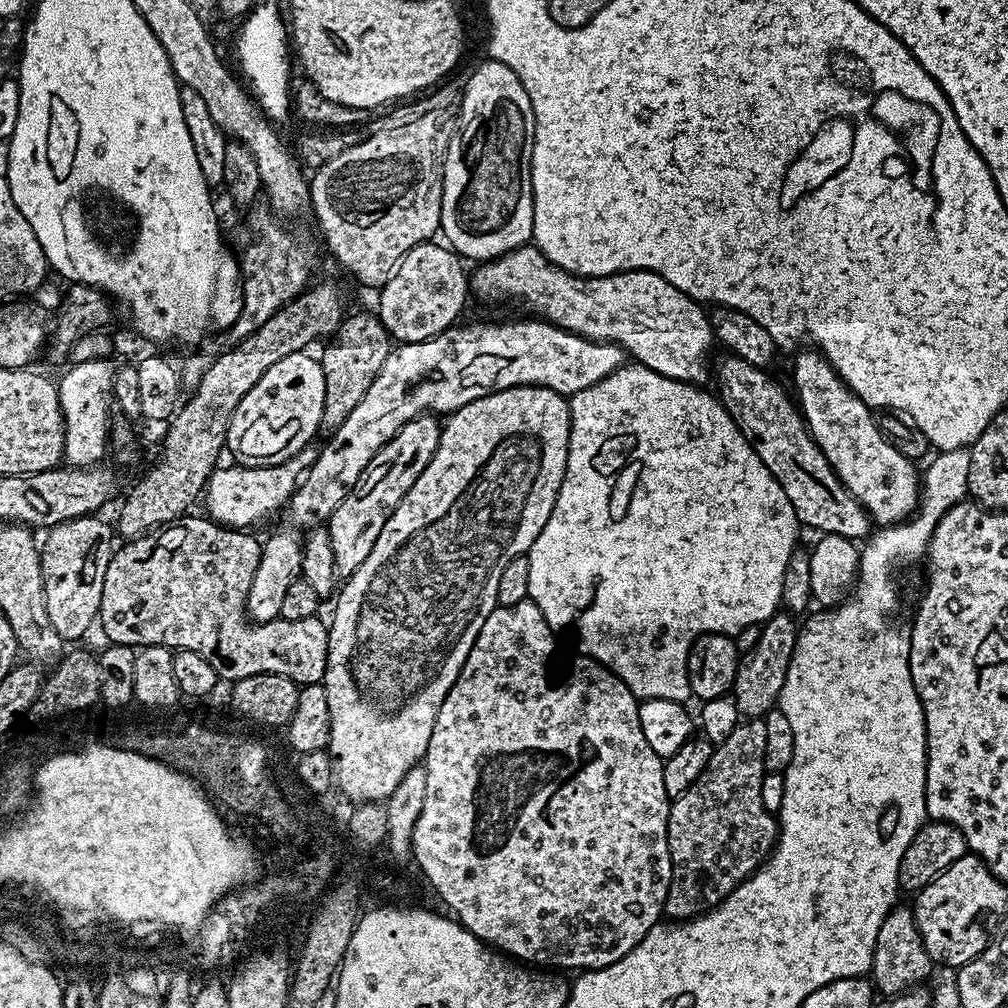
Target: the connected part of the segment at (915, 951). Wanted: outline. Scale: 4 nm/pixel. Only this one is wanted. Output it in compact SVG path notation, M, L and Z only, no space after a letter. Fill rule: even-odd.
M893 906L886 914L882 926L878 926L878 942L874 942L874 958L870 979L881 997L903 996L909 988L925 983L924 979L934 969L934 961L922 942L922 934L916 925L916 913L911 907Z

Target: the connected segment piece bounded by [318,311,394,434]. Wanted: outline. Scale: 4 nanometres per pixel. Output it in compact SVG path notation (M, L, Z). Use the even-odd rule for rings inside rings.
M375 311L345 315L325 344L328 345L324 353L318 356L322 378L326 378L326 398L322 402L320 426L325 433L331 434L342 426L342 422L346 422L346 418L350 418L354 406L366 398L366 390L370 390L374 378L378 378L378 370L382 370L382 362L386 362L394 344Z

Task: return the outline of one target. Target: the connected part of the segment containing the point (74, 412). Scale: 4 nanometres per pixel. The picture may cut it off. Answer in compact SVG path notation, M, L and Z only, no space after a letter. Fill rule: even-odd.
M101 359L73 364L68 368L69 372L56 384L62 418L64 419L64 460L73 468L90 468L99 465L103 461L100 459L104 456L104 447L106 449L109 447L108 421L110 411L108 412L108 404L110 408L109 393L112 391L114 368L108 363L107 359Z

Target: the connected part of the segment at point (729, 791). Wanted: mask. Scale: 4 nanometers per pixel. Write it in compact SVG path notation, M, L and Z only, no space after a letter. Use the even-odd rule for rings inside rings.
M744 718L738 726L734 726L730 738L726 738L726 742L715 745L712 750L712 757L706 766L706 770L698 778L698 782L694 782L694 786L690 786L690 790L686 790L686 794L679 796L677 800L671 801L668 809L668 849L670 850L670 862L672 863L672 884L668 888L666 894L666 902L664 903L663 915L671 918L673 921L691 920L694 916L700 916L704 912L709 912L711 908L722 903L728 895L739 886L743 880L751 876L765 860L768 859L768 853L776 847L776 837L778 835L778 820L773 813L766 810L766 806L762 806L762 778L766 775L764 770L764 759L766 758L766 726L763 719L760 718Z

